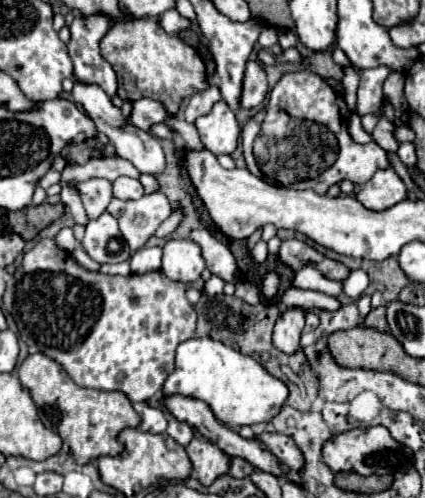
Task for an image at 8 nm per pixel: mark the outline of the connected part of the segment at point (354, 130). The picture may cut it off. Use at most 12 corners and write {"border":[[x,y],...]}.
{"border":[[361,117],[349,119],[349,135],[361,145],[373,141],[371,135],[363,131]]}

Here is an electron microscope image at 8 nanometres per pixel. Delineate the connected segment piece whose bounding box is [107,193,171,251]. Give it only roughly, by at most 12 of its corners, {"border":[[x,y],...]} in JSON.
{"border":[[163,193],[111,199],[107,211],[131,251],[169,217]]}

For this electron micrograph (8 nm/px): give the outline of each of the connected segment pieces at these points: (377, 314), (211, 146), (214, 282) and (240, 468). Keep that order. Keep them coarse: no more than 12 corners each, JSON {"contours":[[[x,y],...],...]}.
{"contours":[[[385,305],[371,309],[365,325],[377,331],[389,331]],[[215,103],[195,121],[201,143],[215,155],[237,149],[241,129],[233,109]],[[216,275],[204,284],[203,294],[223,294],[225,282]],[[231,459],[229,475],[243,479],[249,477],[255,467],[249,461]]]}

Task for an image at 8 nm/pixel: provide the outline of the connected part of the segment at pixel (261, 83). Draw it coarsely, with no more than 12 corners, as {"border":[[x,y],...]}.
{"border":[[249,61],[241,107],[251,109],[267,97],[267,75]]}

